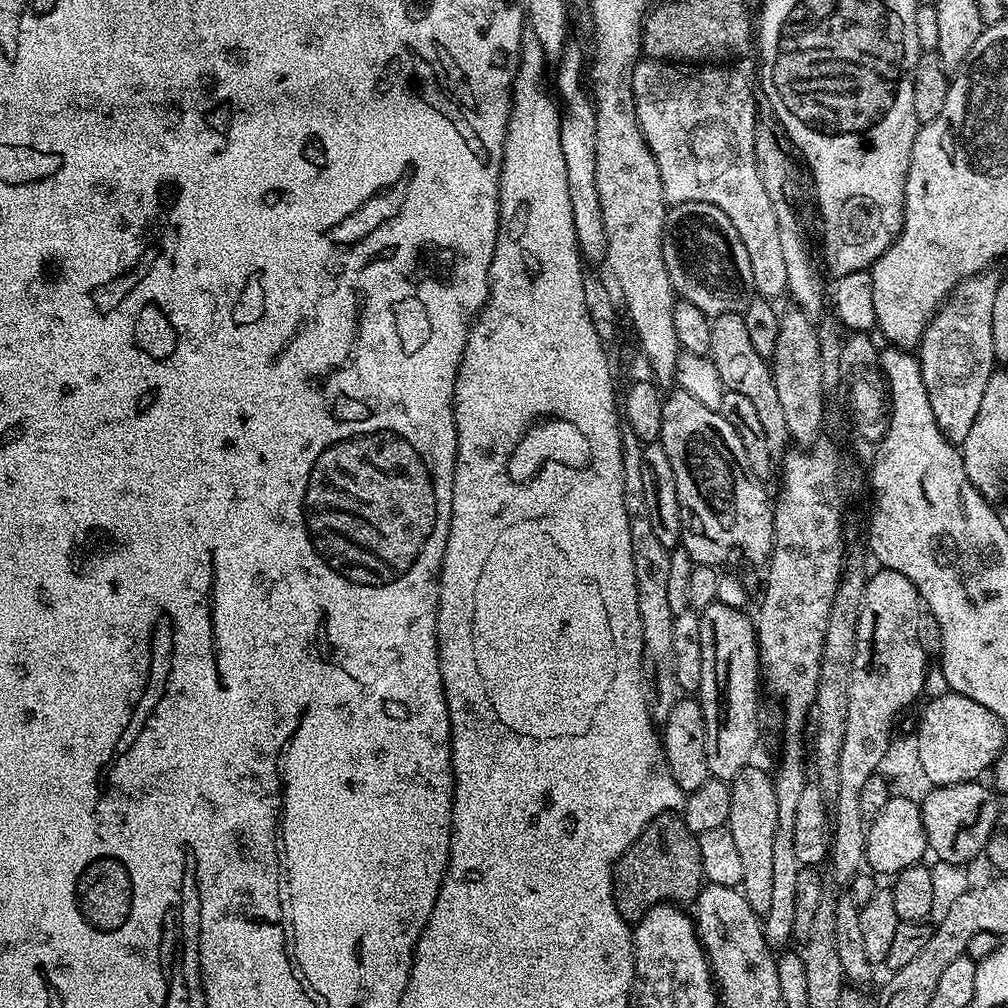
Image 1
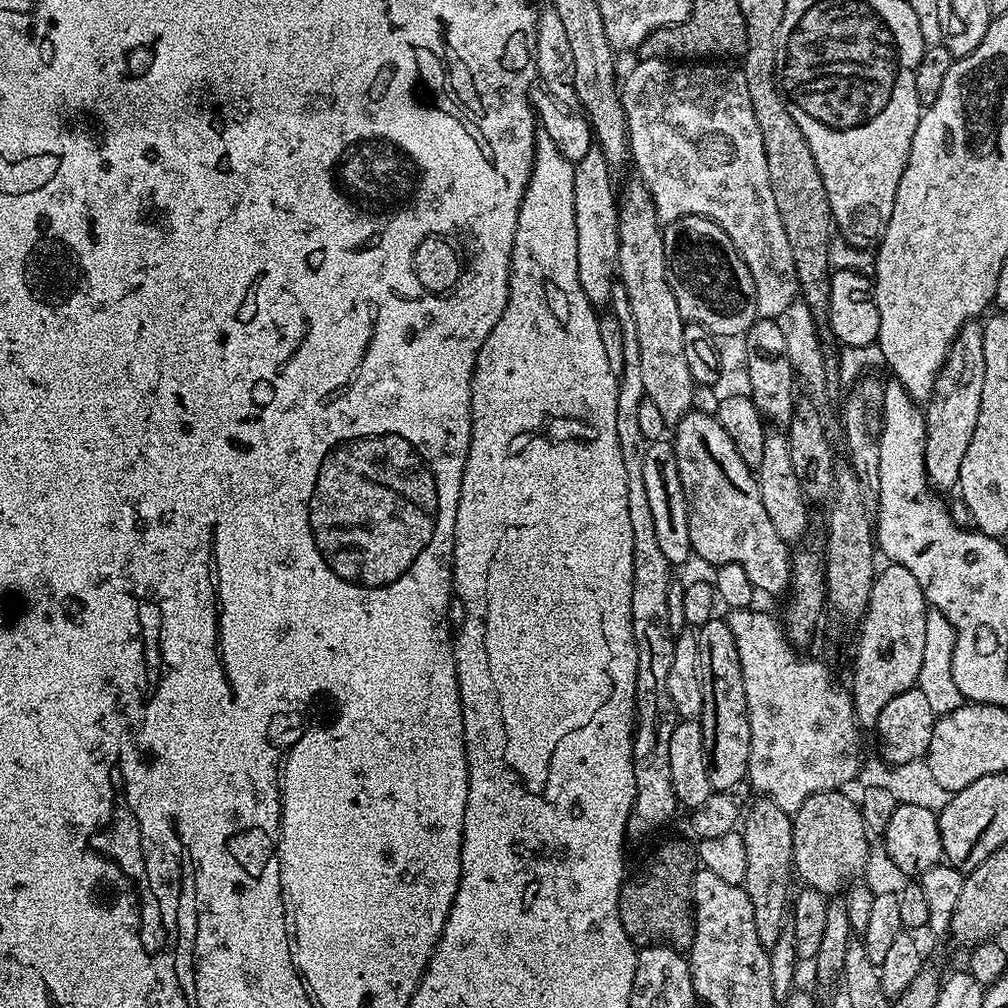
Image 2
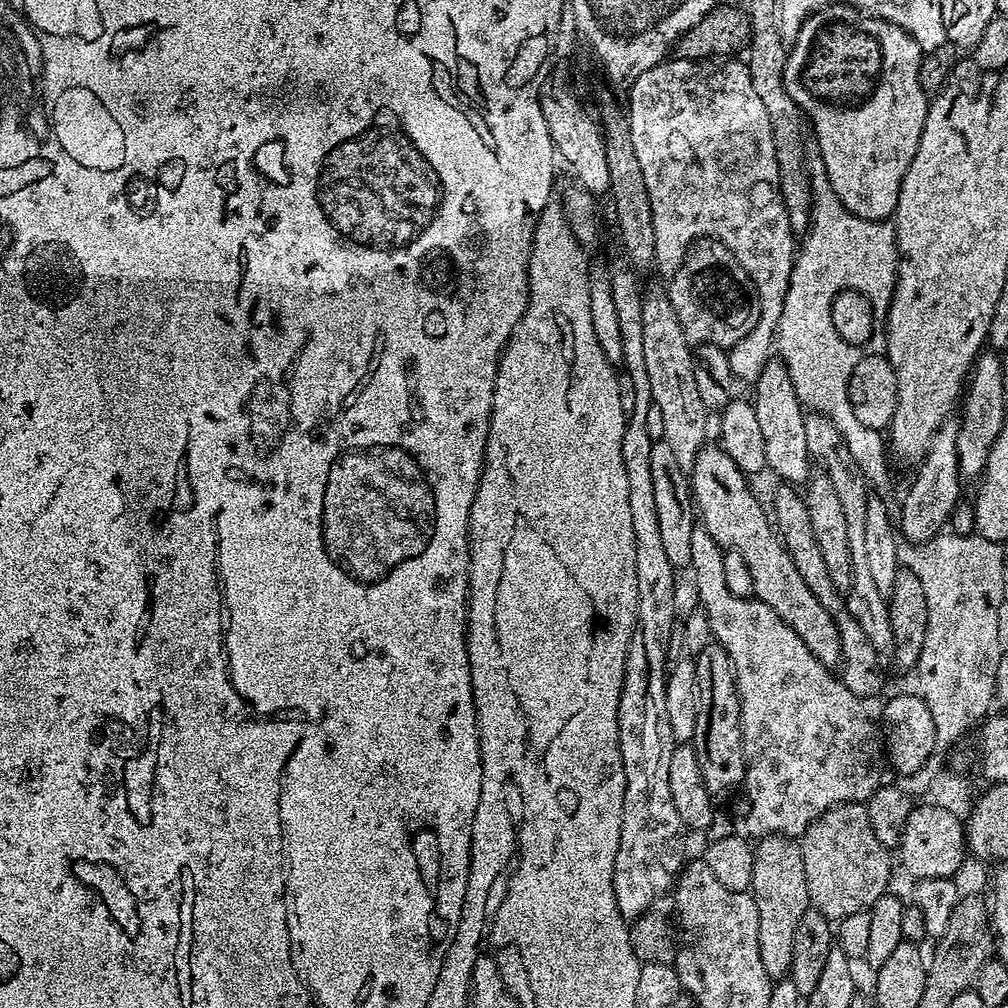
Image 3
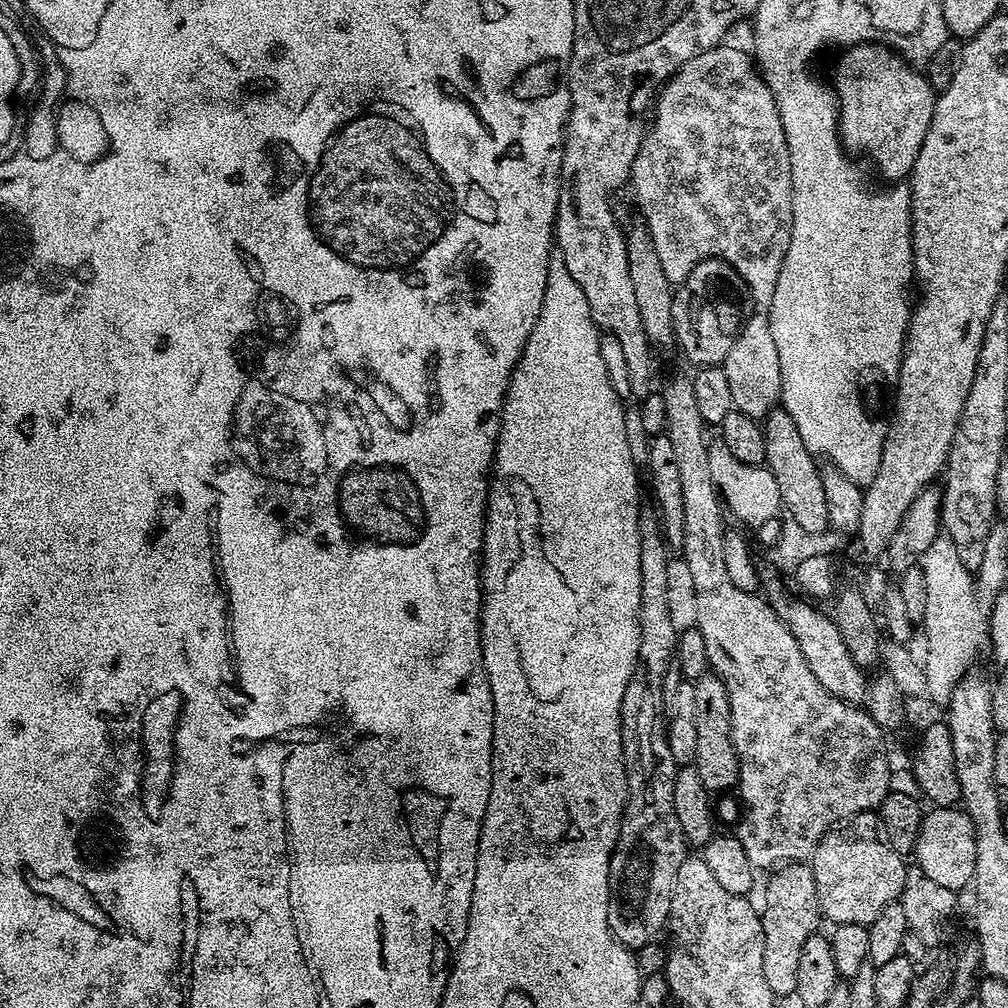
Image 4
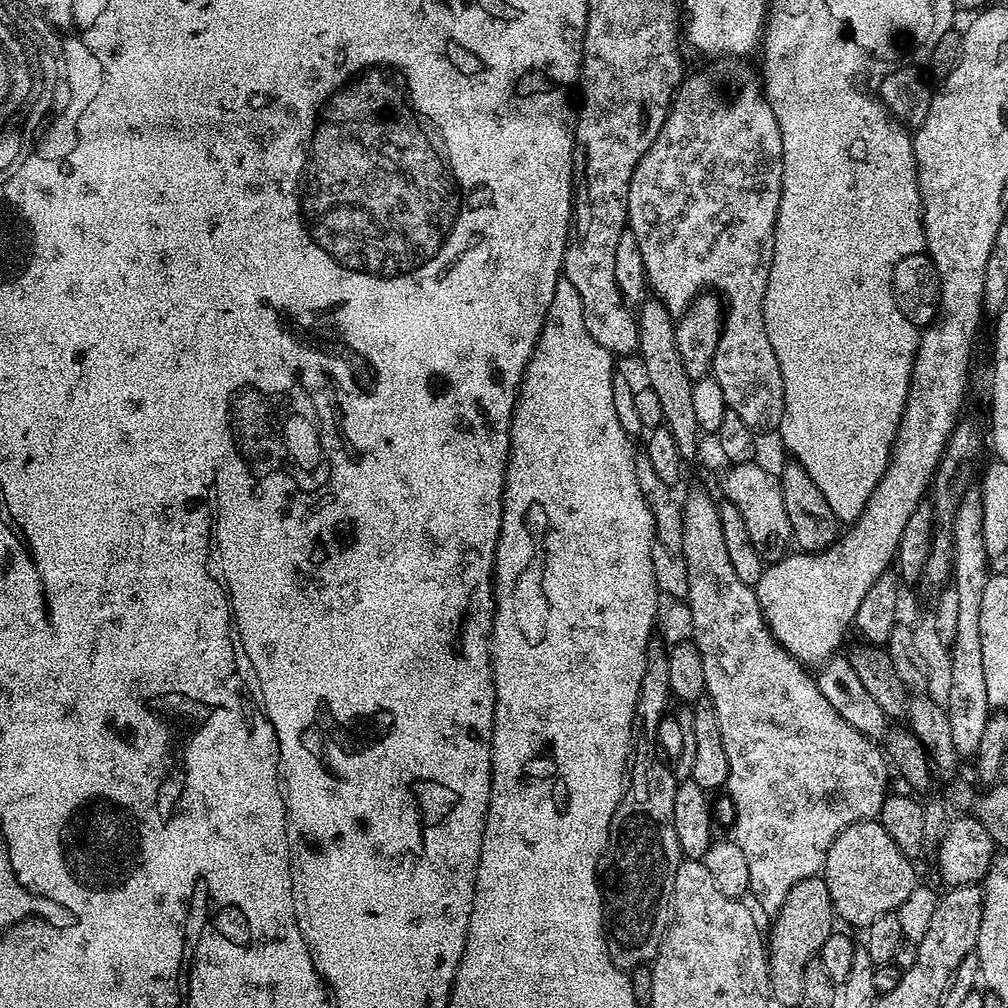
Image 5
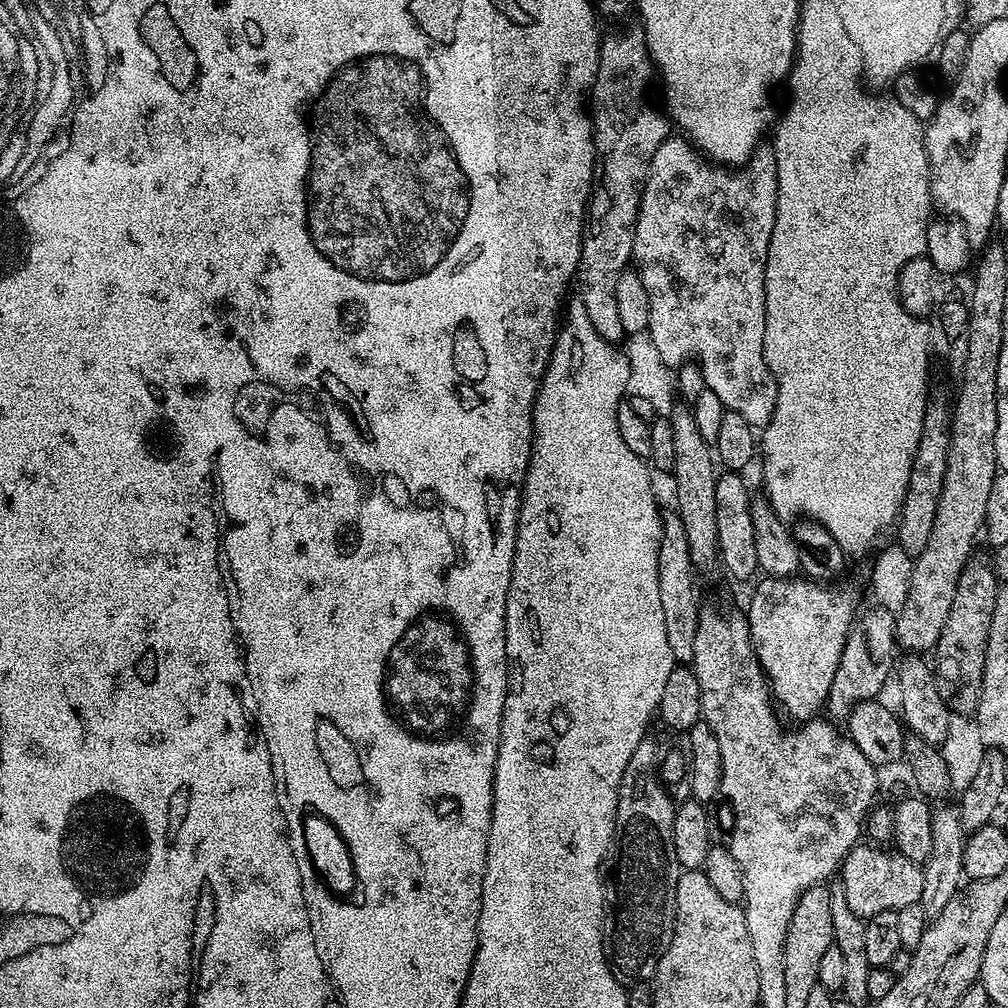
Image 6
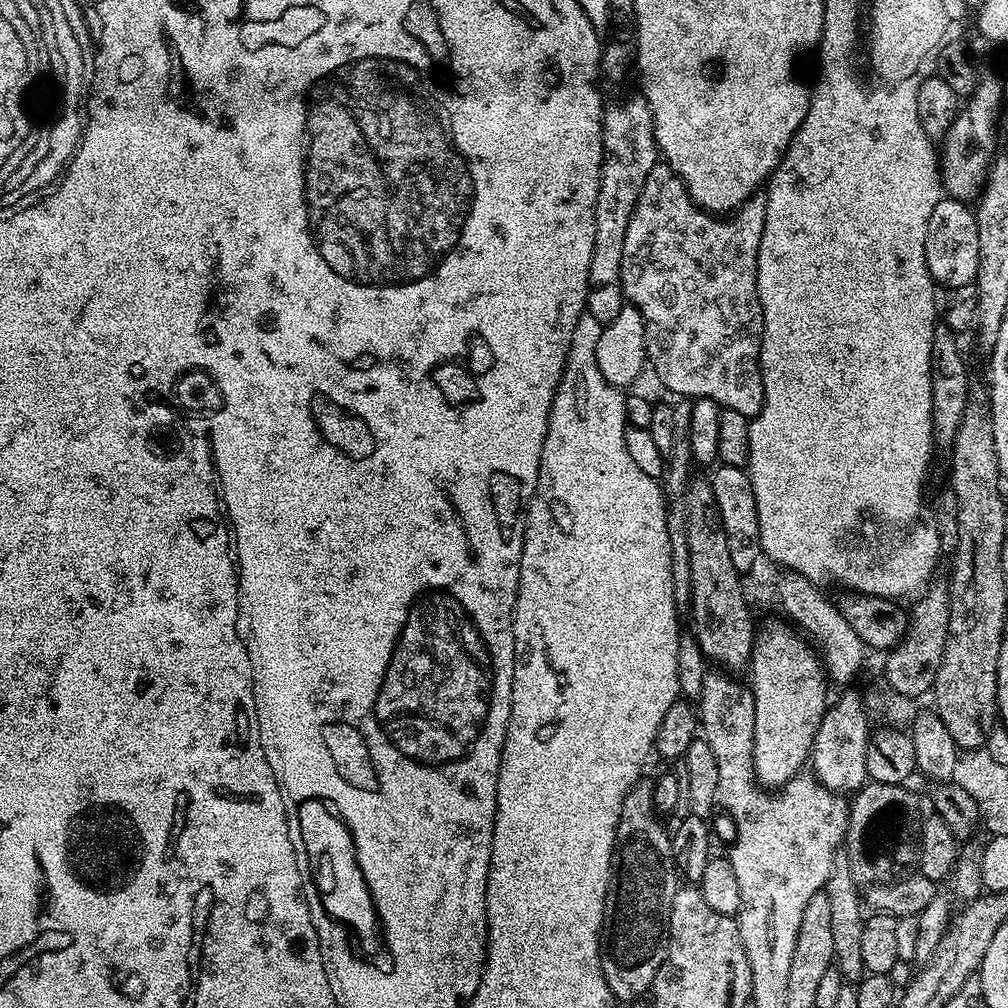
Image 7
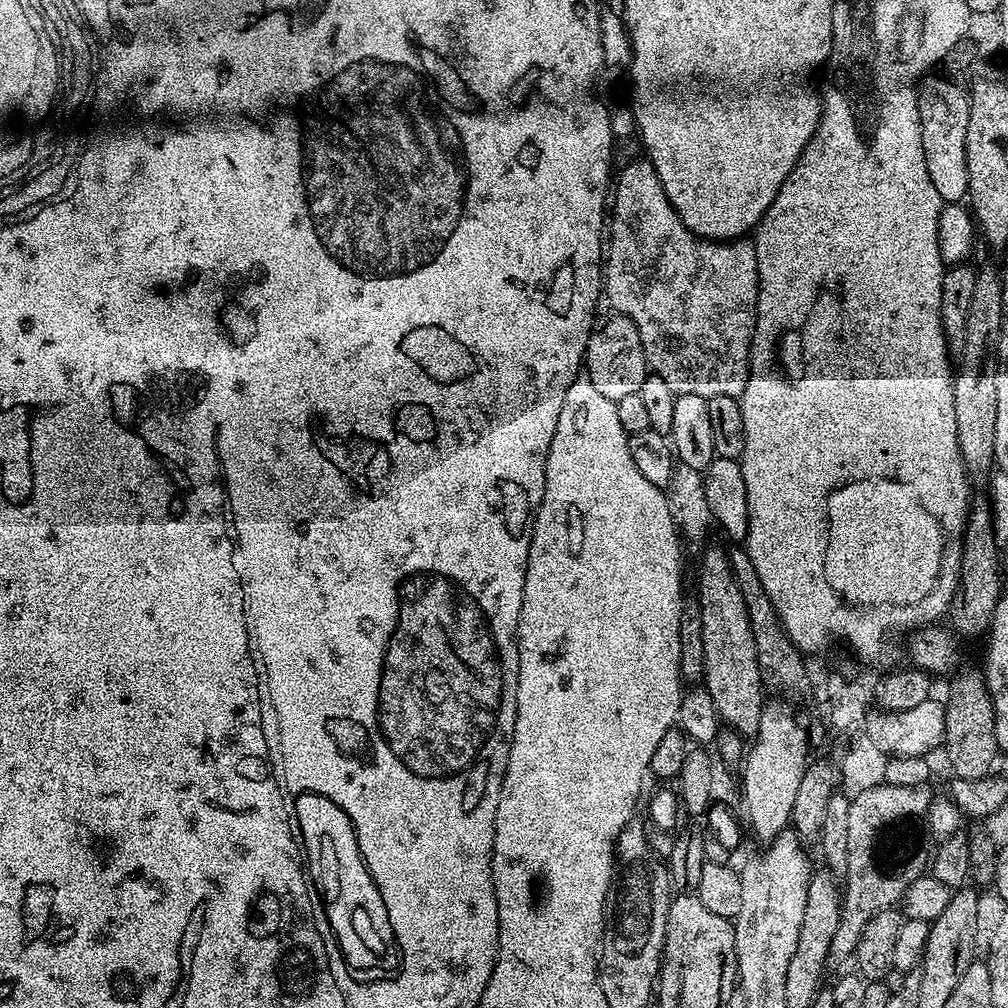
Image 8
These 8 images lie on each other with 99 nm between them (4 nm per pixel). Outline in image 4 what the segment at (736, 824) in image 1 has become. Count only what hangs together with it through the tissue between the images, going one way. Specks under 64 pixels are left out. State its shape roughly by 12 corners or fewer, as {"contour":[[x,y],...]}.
{"contour":[[812,865],[764,888],[762,975],[791,997],[802,946],[822,924]]}

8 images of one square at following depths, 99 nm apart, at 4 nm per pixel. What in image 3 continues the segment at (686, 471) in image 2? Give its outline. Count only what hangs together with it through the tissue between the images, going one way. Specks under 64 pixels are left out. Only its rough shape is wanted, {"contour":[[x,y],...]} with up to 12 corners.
{"contour":[[719,446],[690,473],[699,523],[746,558],[755,599],[840,662],[838,628],[806,590],[746,473]]}

